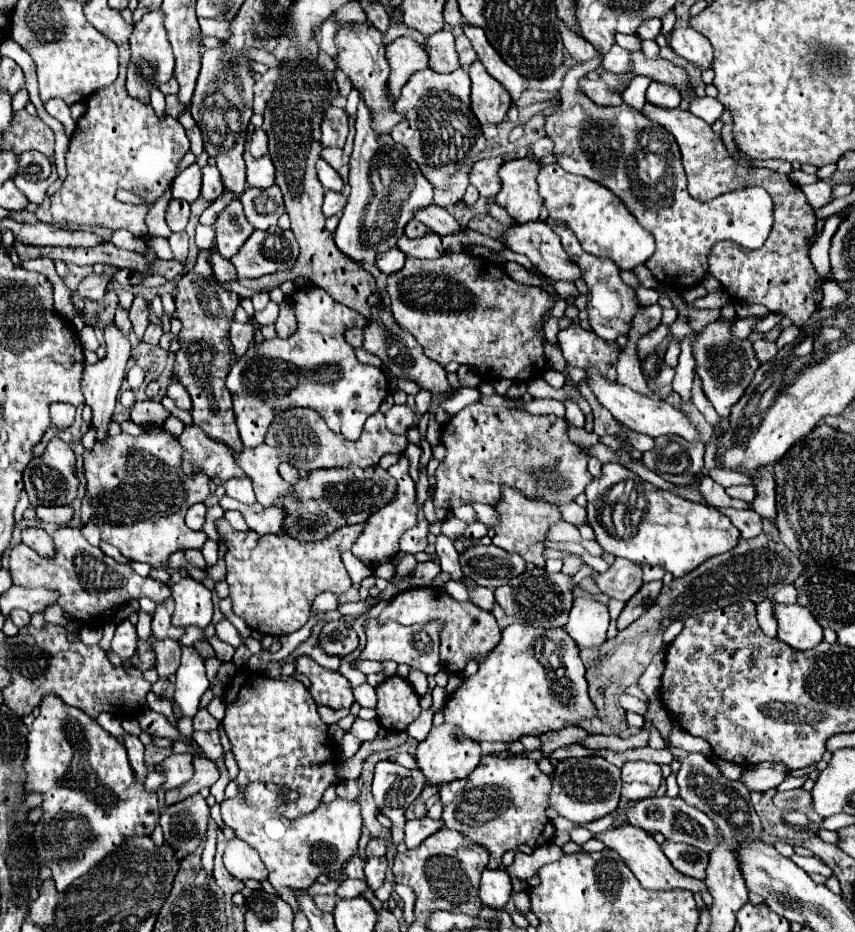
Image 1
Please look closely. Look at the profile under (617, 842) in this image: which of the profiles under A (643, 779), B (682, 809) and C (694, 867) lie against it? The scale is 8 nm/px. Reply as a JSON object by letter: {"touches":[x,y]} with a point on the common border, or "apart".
{"A":"apart","B":{"touches":[638,826]},"C":{"touches":[677,869]}}

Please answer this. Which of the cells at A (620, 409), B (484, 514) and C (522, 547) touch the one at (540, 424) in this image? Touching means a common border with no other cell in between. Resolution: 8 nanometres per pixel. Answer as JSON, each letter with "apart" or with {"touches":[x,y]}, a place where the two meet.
{"A":"apart","B":{"touches":[480,503]},"C":{"touches":[522,494]}}

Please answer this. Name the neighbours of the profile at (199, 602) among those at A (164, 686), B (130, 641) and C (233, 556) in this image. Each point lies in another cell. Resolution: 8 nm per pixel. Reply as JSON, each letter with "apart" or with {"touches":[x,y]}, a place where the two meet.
{"A":"apart","B":"apart","C":"apart"}

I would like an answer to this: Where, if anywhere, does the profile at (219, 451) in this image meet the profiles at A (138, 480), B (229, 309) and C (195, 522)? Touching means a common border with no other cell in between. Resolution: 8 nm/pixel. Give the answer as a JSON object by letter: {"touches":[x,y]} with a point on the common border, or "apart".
{"A":{"touches":[183,467]},"B":{"touches":[212,437]},"C":"apart"}

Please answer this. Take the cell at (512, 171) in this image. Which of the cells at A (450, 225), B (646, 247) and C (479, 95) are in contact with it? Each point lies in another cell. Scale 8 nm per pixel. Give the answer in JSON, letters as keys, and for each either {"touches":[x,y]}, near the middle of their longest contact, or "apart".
{"A":"apart","B":{"touches":[538,190]},"C":"apart"}

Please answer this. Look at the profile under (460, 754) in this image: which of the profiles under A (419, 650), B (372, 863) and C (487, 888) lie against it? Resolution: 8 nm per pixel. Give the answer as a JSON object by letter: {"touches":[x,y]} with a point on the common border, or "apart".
{"A":"apart","B":"apart","C":"apart"}

